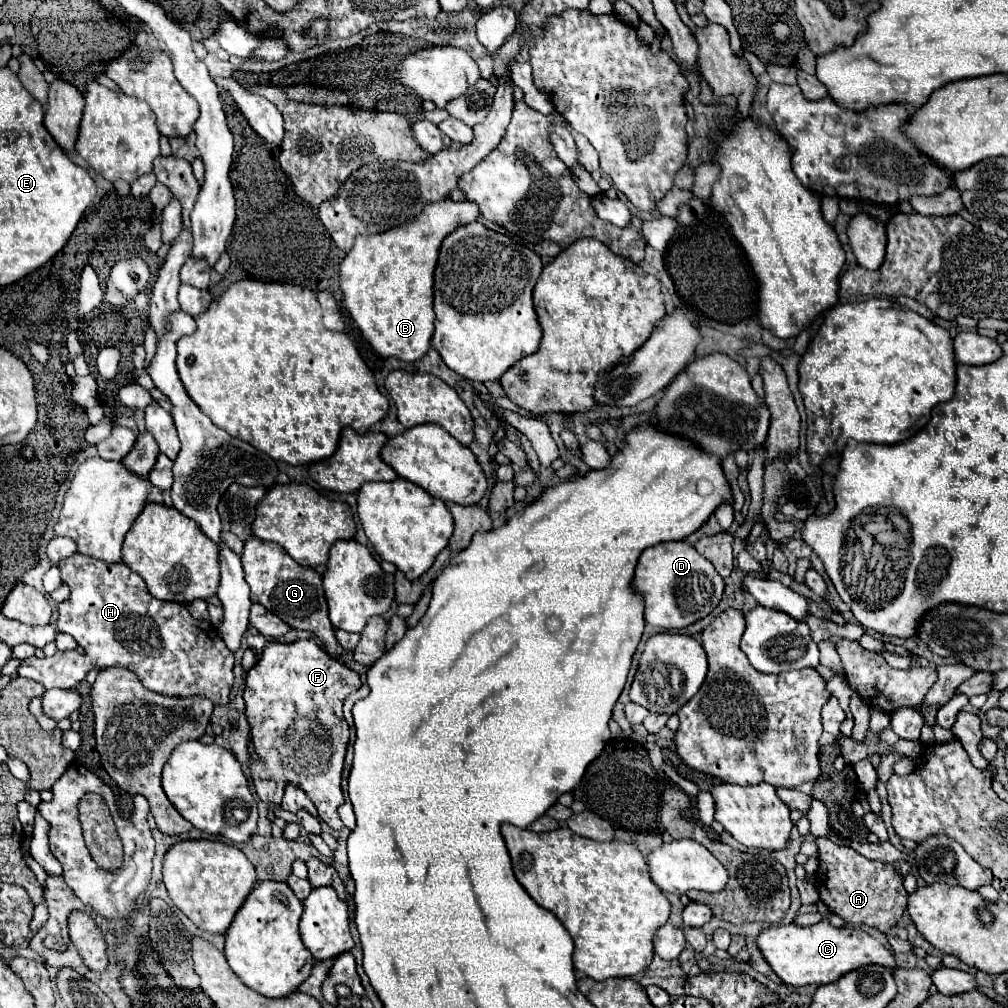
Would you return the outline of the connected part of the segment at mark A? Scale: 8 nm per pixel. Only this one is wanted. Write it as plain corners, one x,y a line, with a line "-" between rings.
818,837
818,859
820,865
816,869
816,889
820,893
820,899
836,913
840,915
846,923
850,925
868,925
874,927
882,933
888,933
904,915
906,911
906,889
904,889
904,877
898,873
898,869
892,863
882,863
882,861
870,861
852,847
842,847
832,843
828,837

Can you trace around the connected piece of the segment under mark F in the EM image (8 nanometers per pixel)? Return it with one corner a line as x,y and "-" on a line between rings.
298,639
294,643
272,641
264,647
262,657
248,671
246,687
244,687
246,715
250,721
250,739
258,755
258,761
252,763
254,789
256,793
262,789
264,797
268,797
262,801
280,803
284,795
284,781
290,781
308,793
324,823
328,823
334,831
344,829
344,823
338,817
338,807
344,803
340,781
342,781
342,765
344,765
350,729
342,717
342,703
350,693
358,691
360,685
362,685
360,675
354,669
330,657
312,639

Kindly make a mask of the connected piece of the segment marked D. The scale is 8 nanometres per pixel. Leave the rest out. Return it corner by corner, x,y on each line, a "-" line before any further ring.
668,541
668,543
652,545
642,551
636,571
634,571
632,589
644,599
644,621
646,623
654,627
662,627
662,629
682,629
682,627
696,623
698,619
706,617
710,611
716,609
716,605
722,599
724,579
716,573
714,565
708,559
704,559
692,545
688,545
686,541

